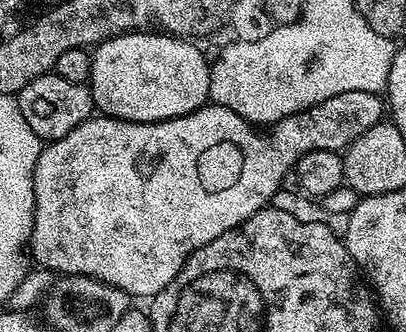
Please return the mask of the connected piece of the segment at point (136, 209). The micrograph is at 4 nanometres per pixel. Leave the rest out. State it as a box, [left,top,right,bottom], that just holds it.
[28,92,383,299]

